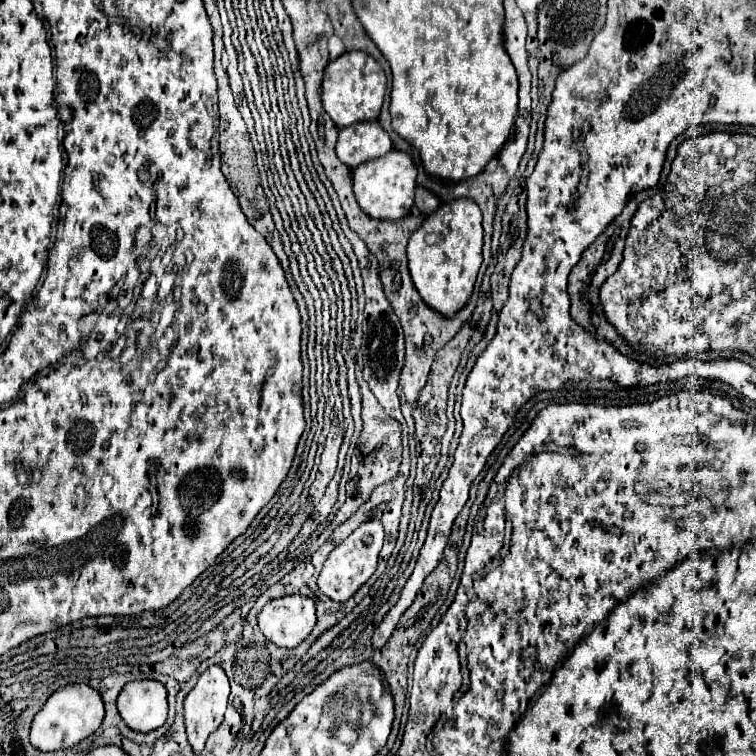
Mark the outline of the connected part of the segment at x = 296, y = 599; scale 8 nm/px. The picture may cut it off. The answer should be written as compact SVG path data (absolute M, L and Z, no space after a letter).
M305 595L271 599L259 613L263 635L279 647L297 647L315 627L315 601Z

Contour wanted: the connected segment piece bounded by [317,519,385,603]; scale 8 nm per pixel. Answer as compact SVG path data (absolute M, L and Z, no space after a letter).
M369 519L369 521L361 523L339 547L335 547L329 553L329 557L327 557L325 565L323 565L323 571L319 575L319 581L317 581L319 589L327 597L331 597L331 599L335 599L339 603L353 597L357 593L357 589L375 573L377 555L379 555L379 551L383 547L383 537L385 537L385 533L383 533L383 525L381 525L379 519Z

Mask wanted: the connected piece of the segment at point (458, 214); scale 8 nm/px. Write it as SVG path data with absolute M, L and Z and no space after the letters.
M455 199L443 203L409 237L407 245L409 273L421 299L433 311L451 319L459 309L463 309L463 305L473 293L475 277L483 261L481 247L483 247L481 211L473 203L473 199Z

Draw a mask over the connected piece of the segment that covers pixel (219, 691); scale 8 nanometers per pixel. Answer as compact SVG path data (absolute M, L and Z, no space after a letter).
M211 665L185 699L185 727L195 753L205 747L207 737L221 725L227 697L227 675L219 665Z

